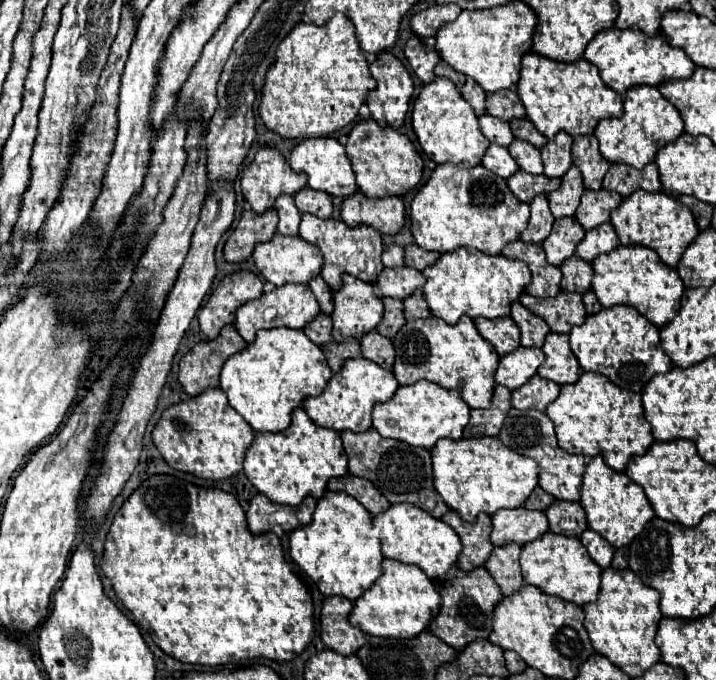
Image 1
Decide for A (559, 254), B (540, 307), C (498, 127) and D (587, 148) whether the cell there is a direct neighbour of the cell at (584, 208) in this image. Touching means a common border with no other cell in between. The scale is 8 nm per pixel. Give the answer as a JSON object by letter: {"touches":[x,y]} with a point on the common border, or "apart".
{"A":{"touches":[579,222]},"B":"apart","C":"apart","D":{"touches":[593,189]}}

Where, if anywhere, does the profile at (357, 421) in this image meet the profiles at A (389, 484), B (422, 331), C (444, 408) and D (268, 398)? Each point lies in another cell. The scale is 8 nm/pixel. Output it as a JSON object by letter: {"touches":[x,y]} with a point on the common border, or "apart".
{"A":{"touches":[355,431]},"B":{"touches":[395,377]},"C":{"touches":[380,402]},"D":{"touches":[320,392]}}

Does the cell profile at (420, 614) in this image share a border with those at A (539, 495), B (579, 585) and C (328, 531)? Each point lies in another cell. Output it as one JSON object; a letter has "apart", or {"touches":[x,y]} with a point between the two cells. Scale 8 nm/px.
{"A":"apart","B":"apart","C":{"touches":[373,583]}}

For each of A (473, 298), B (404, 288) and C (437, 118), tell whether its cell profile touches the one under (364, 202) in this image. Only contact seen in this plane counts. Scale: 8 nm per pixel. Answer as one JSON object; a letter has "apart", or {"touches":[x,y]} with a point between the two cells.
{"A":"apart","B":"apart","C":"apart"}

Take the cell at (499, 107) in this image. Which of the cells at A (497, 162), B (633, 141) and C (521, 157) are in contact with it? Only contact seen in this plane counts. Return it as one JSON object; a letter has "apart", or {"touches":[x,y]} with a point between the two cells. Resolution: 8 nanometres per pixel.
{"A":"apart","B":"apart","C":"apart"}

